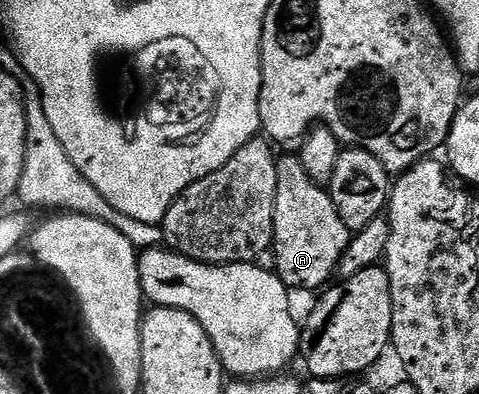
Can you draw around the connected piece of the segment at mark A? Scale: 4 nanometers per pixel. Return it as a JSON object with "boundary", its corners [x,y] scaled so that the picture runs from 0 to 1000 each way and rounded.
{"boundary":[[[585,391],[578,411],[578,510],[570,530],[572,690],[601,734],[626,728],[633,739],[664,741],[701,706],[708,665],[733,619],[737,591],[720,561],[712,561],[689,482],[651,459],[622,391]]]}

